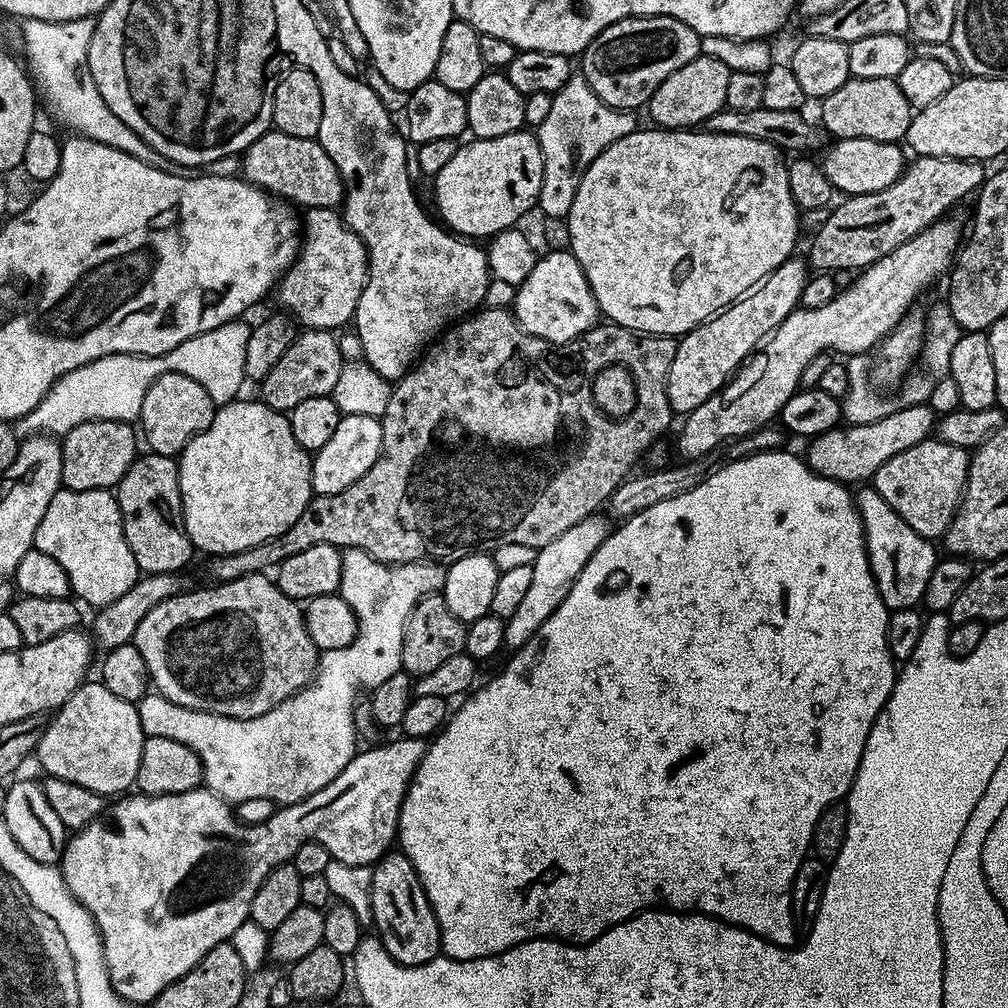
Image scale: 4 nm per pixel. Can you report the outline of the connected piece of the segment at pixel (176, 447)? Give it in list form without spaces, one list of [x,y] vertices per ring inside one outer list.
[[[173,372],[162,374],[162,378],[154,381],[150,390],[146,390],[146,398],[142,398],[138,424],[142,429],[143,443],[145,440],[155,455],[179,457],[184,447],[202,430],[206,430],[206,426],[210,426],[216,409],[217,405],[212,403],[210,394],[206,394],[206,390],[202,390],[194,378]]]

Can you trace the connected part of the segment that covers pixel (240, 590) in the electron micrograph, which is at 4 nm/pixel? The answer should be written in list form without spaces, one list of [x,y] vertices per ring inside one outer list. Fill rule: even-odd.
[[[250,574],[225,584],[216,582],[208,587],[212,588],[200,588],[197,592],[185,590],[179,596],[172,596],[166,602],[154,606],[154,610],[150,610],[150,614],[146,614],[146,618],[142,618],[142,622],[138,622],[134,641],[136,649],[138,654],[142,654],[142,659],[146,661],[151,687],[170,702],[174,702],[178,706],[186,706],[190,710],[202,710],[210,714],[229,716],[235,720],[258,718],[258,714],[266,714],[266,710],[274,710],[274,706],[278,706],[295,692],[302,691],[310,683],[312,677],[316,675],[318,649],[314,646],[314,642],[310,642],[310,634],[306,634],[301,605],[286,594],[282,594],[282,590],[276,585],[276,581],[271,575]]]

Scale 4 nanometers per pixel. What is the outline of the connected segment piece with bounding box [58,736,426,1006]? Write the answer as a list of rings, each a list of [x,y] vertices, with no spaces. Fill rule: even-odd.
[[[404,736],[399,739],[392,740],[389,744],[380,742],[375,746],[368,746],[357,751],[352,761],[346,766],[346,770],[342,770],[342,774],[338,774],[338,778],[334,778],[334,782],[322,786],[322,790],[310,794],[296,804],[285,804],[277,807],[276,813],[270,818],[266,818],[266,822],[258,822],[257,824],[243,824],[241,820],[237,820],[233,805],[222,797],[215,796],[204,786],[194,790],[186,790],[186,794],[166,794],[165,796],[146,796],[143,794],[132,796],[133,794],[128,794],[112,802],[117,802],[117,804],[109,803],[98,818],[94,818],[85,828],[79,829],[73,835],[76,837],[73,840],[71,837],[65,843],[64,856],[60,859],[58,867],[64,875],[64,884],[70,890],[70,894],[94,918],[96,929],[100,931],[100,941],[104,947],[104,965],[108,971],[110,986],[114,986],[114,990],[120,997],[128,1001],[129,1005],[151,1005],[152,1001],[158,998],[158,994],[162,994],[162,990],[166,990],[166,986],[178,982],[178,978],[185,976],[210,950],[214,950],[214,946],[231,941],[233,934],[238,930],[238,926],[249,923],[250,906],[254,902],[254,894],[258,892],[258,886],[262,886],[262,882],[279,864],[289,863],[292,855],[298,850],[298,846],[302,846],[306,842],[316,840],[319,844],[324,844],[326,850],[330,850],[332,859],[340,860],[346,864],[372,866],[375,865],[376,861],[388,855],[398,836],[400,807],[408,792],[408,783],[411,782],[416,767],[420,765],[426,747],[423,739],[414,736]]]

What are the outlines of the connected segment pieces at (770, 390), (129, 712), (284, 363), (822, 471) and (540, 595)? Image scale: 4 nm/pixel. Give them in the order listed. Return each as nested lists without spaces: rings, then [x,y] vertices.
[[[941,218],[939,220],[935,220],[935,222],[931,224],[931,226],[924,232],[919,232],[917,236],[910,238],[902,246],[898,246],[888,256],[883,256],[878,262],[874,262],[868,268],[863,269],[863,271],[857,275],[860,277],[858,277],[857,280],[845,290],[845,292],[844,289],[837,291],[835,298],[832,299],[826,306],[818,306],[817,308],[797,307],[795,312],[791,312],[790,315],[787,316],[781,324],[779,324],[776,331],[768,337],[763,347],[761,347],[759,351],[757,351],[755,355],[753,355],[751,359],[749,359],[747,363],[745,363],[743,367],[741,367],[739,371],[731,377],[729,383],[725,384],[719,392],[715,392],[709,400],[702,402],[702,406],[698,406],[698,410],[687,413],[687,415],[683,417],[684,429],[680,432],[680,452],[684,456],[688,456],[684,458],[703,458],[709,454],[715,453],[717,451],[715,449],[716,447],[719,449],[721,446],[727,445],[733,440],[738,440],[742,436],[749,436],[751,432],[757,432],[759,428],[771,425],[773,421],[779,417],[782,406],[786,406],[786,402],[789,398],[791,398],[801,387],[800,379],[802,378],[802,370],[806,370],[806,366],[810,366],[810,362],[814,362],[814,358],[818,358],[818,354],[822,354],[823,352],[839,354],[839,352],[841,352],[844,356],[852,356],[844,358],[860,358],[856,356],[862,355],[863,352],[870,351],[872,347],[873,351],[873,349],[883,342],[887,336],[890,336],[893,330],[902,323],[905,316],[909,315],[909,313],[913,311],[912,303],[914,303],[915,300],[918,299],[919,296],[922,295],[923,292],[926,291],[936,279],[939,278],[939,276],[944,278],[949,275],[950,269],[956,259],[956,253],[959,252],[962,247],[962,232],[960,236],[960,224],[958,221],[952,219],[953,218]]]
[[[85,682],[61,708],[55,709],[51,719],[47,721],[34,753],[35,759],[40,759],[41,766],[45,768],[43,771],[47,775],[54,778],[66,778],[66,782],[86,786],[86,790],[94,790],[99,796],[105,798],[127,793],[135,785],[138,762],[142,762],[142,746],[146,737],[133,701],[123,700],[117,698],[115,694],[110,694],[110,690],[106,690],[106,686],[102,683]]]
[[[322,328],[301,331],[290,350],[286,350],[286,354],[278,358],[274,370],[270,370],[270,374],[266,374],[266,378],[259,381],[259,399],[274,410],[285,414],[291,413],[292,408],[298,406],[298,402],[306,402],[306,398],[331,396],[345,365],[339,339],[331,331]]]
[[[915,404],[906,408],[898,406],[878,422],[837,426],[826,434],[811,437],[807,441],[806,463],[810,470],[822,478],[836,480],[845,486],[860,486],[871,481],[882,462],[890,462],[894,454],[902,454],[902,450],[910,450],[910,446],[918,446],[918,442],[929,439],[937,423],[936,413],[927,404]]]
[[[604,514],[582,518],[582,522],[578,522],[578,526],[570,526],[570,530],[558,534],[558,538],[554,538],[554,542],[538,549],[536,560],[531,564],[534,575],[530,581],[528,593],[521,605],[518,606],[518,610],[514,610],[514,614],[504,625],[505,649],[515,650],[521,648],[526,642],[530,642],[530,638],[536,636],[542,622],[546,622],[546,618],[550,618],[550,614],[554,614],[554,610],[558,610],[558,606],[562,606],[566,594],[570,594],[572,583],[578,578],[578,574],[582,574],[586,562],[590,562],[590,558],[596,553],[598,546],[602,546],[602,542],[606,542],[610,531],[610,523],[608,524],[607,519],[609,520],[609,517]]]

